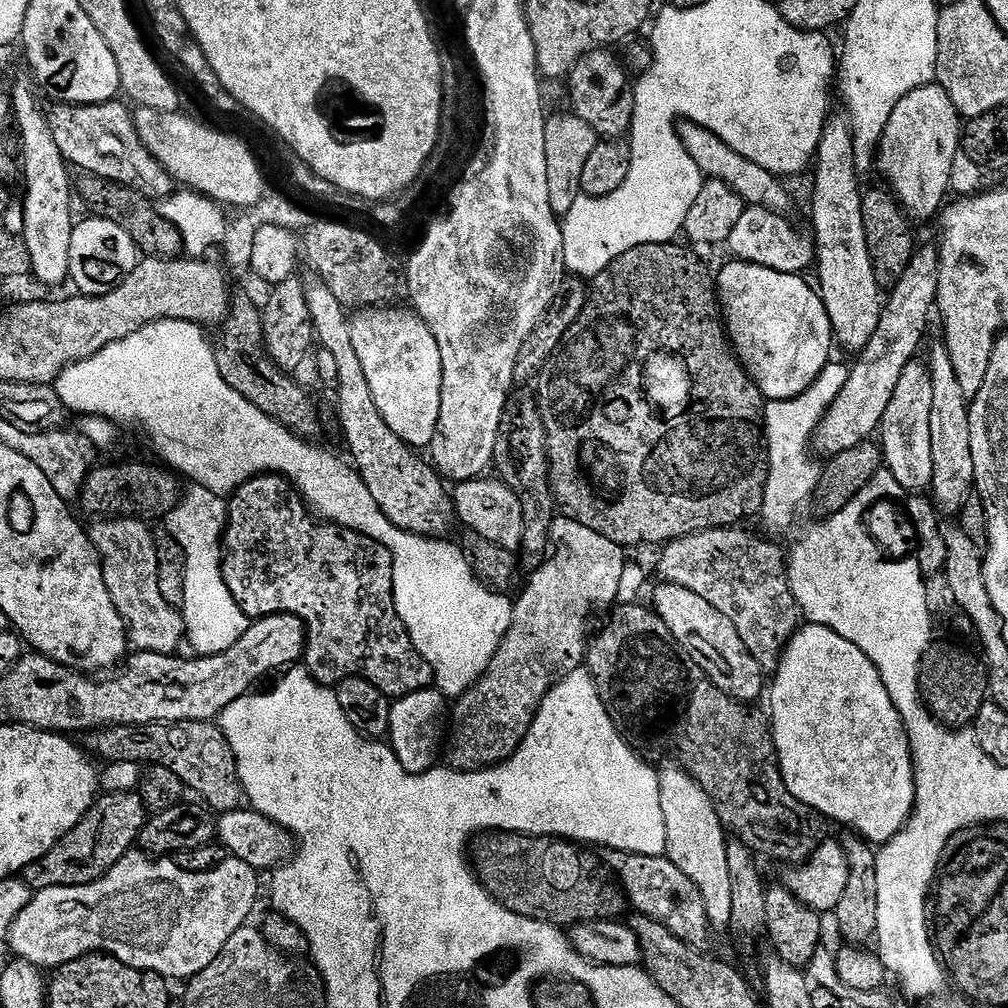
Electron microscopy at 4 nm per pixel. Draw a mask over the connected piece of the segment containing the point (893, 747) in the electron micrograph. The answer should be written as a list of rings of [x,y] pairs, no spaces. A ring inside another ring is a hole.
[[[808,622],[797,628],[796,633],[790,638],[790,642],[784,647],[784,652],[780,656],[780,664],[776,667],[770,680],[770,696],[771,692],[772,736],[776,740],[776,753],[780,759],[782,778],[786,782],[790,794],[794,794],[794,798],[798,798],[798,802],[810,806],[829,821],[837,820],[838,823],[845,824],[846,827],[853,828],[856,832],[861,832],[874,846],[884,845],[898,835],[907,826],[912,811],[915,810],[915,766],[912,764],[912,747],[908,741],[908,732],[904,728],[904,719],[898,714],[890,696],[890,690],[886,690],[874,662],[870,662],[870,658],[866,658],[866,654],[862,654],[862,650],[858,650],[858,646],[854,646],[854,642],[846,642],[846,638],[842,638],[842,634],[834,634],[834,630],[830,630],[826,626]]]

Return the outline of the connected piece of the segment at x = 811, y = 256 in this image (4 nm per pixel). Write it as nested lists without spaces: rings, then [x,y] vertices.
[[[745,207],[742,218],[738,218],[738,226],[730,233],[726,248],[738,260],[751,264],[766,266],[770,270],[778,270],[786,274],[804,274],[813,267],[816,258],[816,245],[811,235],[803,236],[788,221],[787,215],[771,212],[766,208]]]

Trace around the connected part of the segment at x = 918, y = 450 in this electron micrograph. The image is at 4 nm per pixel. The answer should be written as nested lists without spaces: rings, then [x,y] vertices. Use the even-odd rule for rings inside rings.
[[[923,359],[911,360],[898,378],[894,398],[886,406],[886,414],[878,429],[878,443],[884,454],[883,467],[887,475],[898,478],[905,493],[920,494],[931,489],[934,474],[934,454],[930,446],[930,409],[934,402],[934,382]]]

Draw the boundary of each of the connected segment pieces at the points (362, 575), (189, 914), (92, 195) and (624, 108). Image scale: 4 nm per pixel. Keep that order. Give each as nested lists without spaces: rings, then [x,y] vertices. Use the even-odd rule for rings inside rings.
[[[257,474],[250,477],[240,489],[232,493],[228,500],[228,524],[224,529],[222,541],[222,567],[224,569],[224,581],[230,590],[230,594],[234,594],[234,602],[238,602],[240,609],[249,618],[259,618],[279,612],[294,614],[298,618],[302,618],[302,622],[308,631],[308,641],[304,647],[302,664],[303,667],[307,668],[308,675],[313,676],[319,684],[335,686],[342,683],[347,676],[361,676],[374,686],[378,686],[378,690],[382,690],[382,694],[389,698],[399,698],[406,694],[414,694],[423,688],[433,687],[434,681],[430,666],[426,662],[426,658],[422,658],[422,654],[418,654],[418,650],[396,609],[392,556],[386,550],[386,546],[374,542],[374,538],[370,538],[366,534],[344,528],[341,524],[321,522],[315,515],[310,514],[308,505],[304,503],[304,499],[296,491],[296,487],[284,477],[275,474]]]
[[[133,850],[127,852],[106,875],[98,878],[93,884],[51,888],[50,890],[42,890],[35,893],[30,903],[26,906],[26,910],[22,910],[22,914],[18,914],[18,918],[12,927],[12,932],[7,938],[7,943],[9,945],[12,944],[13,953],[11,955],[13,957],[30,962],[42,970],[61,968],[62,965],[74,962],[78,958],[89,954],[107,954],[115,956],[123,964],[129,964],[132,968],[140,968],[143,972],[156,972],[159,976],[165,977],[172,982],[175,982],[175,980],[187,982],[202,970],[206,970],[206,966],[210,966],[210,962],[214,962],[214,958],[218,958],[218,954],[222,954],[222,950],[226,946],[228,939],[239,928],[245,927],[251,921],[248,919],[252,916],[252,907],[255,906],[256,899],[260,896],[260,876],[261,873],[257,869],[246,866],[246,862],[235,858],[222,862],[212,872],[187,872],[178,867],[175,859],[153,858],[143,850]]]
[[[88,176],[86,182],[88,184],[82,185],[81,188],[79,185],[78,192],[79,195],[80,192],[84,195],[85,202],[96,211],[93,213],[99,219],[109,220],[122,226],[122,230],[126,230],[126,234],[130,234],[137,249],[145,257],[176,258],[184,252],[182,234],[178,234],[178,230],[173,224],[161,218],[159,207],[142,194],[138,194],[138,190],[125,188],[124,185],[115,184],[110,180],[103,180],[101,176]]]
[[[597,50],[594,52],[588,52],[584,57],[578,61],[572,67],[571,72],[568,73],[566,77],[566,83],[568,83],[568,92],[572,95],[572,108],[571,111],[577,116],[578,118],[582,118],[582,122],[586,122],[586,126],[590,126],[596,131],[597,137],[600,138],[624,138],[629,135],[632,131],[632,119],[634,118],[634,91],[630,87],[630,80],[628,84],[628,76],[629,73],[626,71],[625,65],[622,63],[621,57],[620,60],[616,56],[611,56],[611,51],[608,50]]]

